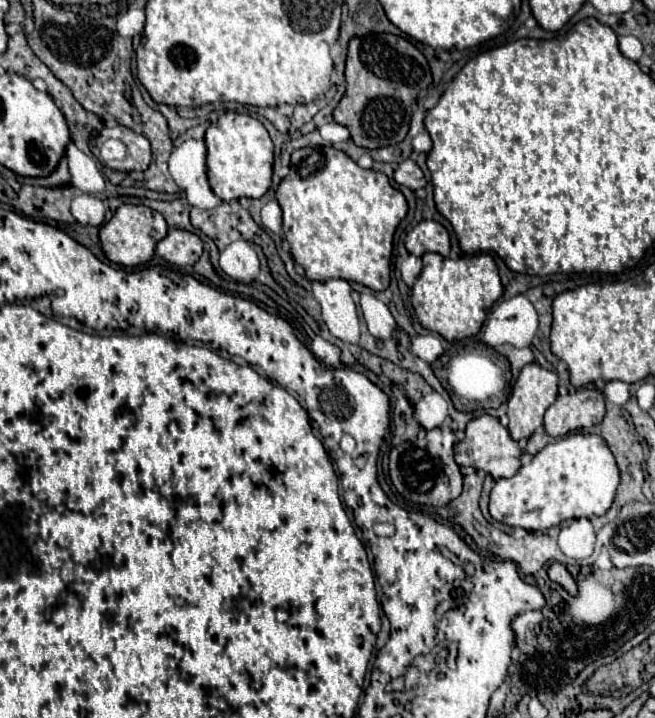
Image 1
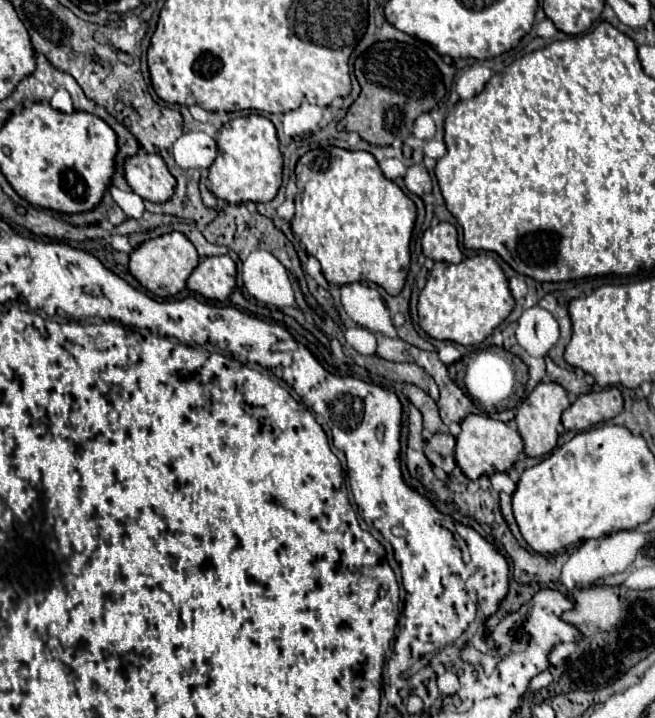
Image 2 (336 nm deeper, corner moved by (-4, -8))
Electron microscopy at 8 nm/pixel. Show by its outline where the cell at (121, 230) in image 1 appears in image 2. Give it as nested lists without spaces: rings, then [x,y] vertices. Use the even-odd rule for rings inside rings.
[[[170,232],[158,238],[144,240],[138,248],[134,248],[134,252],[130,254],[128,270],[146,290],[154,292],[160,298],[166,298],[178,294],[186,286],[186,278],[196,268],[196,264],[198,264],[198,252],[194,244],[182,232]]]

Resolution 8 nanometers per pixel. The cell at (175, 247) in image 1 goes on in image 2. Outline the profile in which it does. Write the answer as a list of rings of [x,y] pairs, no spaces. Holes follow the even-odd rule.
[[[230,256],[202,258],[186,286],[208,300],[226,300],[236,286],[236,264]]]

